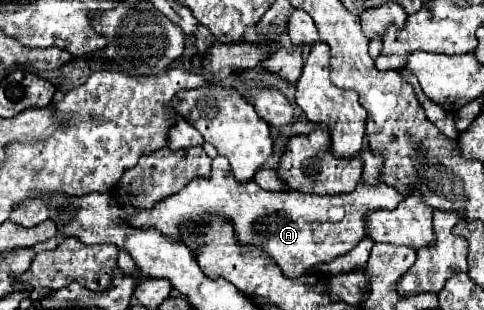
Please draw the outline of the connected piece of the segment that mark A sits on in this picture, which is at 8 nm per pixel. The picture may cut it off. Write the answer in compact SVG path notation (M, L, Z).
M216 156L210 178L194 178L180 192L158 202L152 210L136 210L132 226L156 228L168 238L182 240L180 228L184 222L192 220L198 224L202 216L220 214L232 220L240 244L262 248L288 278L298 278L316 264L332 262L334 258L348 254L366 236L366 214L370 214L370 210L394 210L402 198L404 196L388 184L358 184L354 192L338 196L266 192L254 180L244 184L236 182L226 158Z

